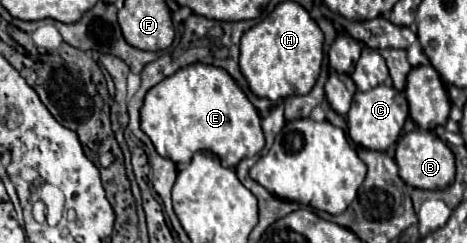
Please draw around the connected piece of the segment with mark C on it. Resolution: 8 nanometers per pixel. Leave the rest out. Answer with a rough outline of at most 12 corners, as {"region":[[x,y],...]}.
{"region":[[393,86],[357,92],[347,132],[367,150],[387,150],[407,120]]}

